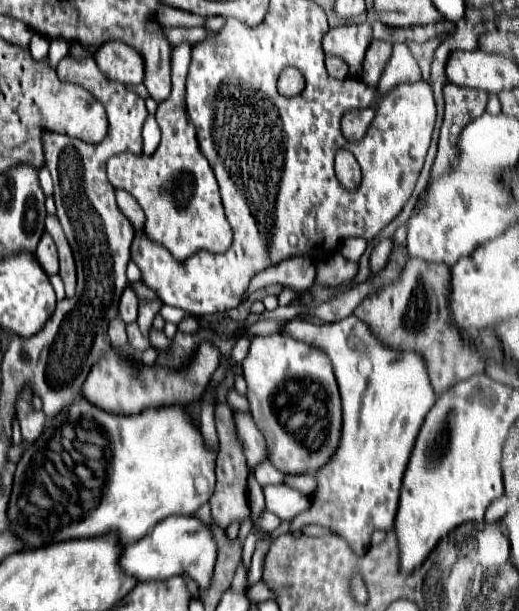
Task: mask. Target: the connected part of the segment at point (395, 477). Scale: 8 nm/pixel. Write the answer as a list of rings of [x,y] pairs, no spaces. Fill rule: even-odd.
[[[349,315],[343,321],[329,323],[329,325],[315,325],[309,321],[293,319],[285,325],[283,333],[297,337],[299,341],[305,341],[309,345],[317,345],[327,353],[327,357],[333,363],[341,399],[343,399],[343,433],[341,433],[339,449],[331,457],[331,461],[315,475],[319,489],[311,497],[313,501],[311,509],[307,513],[297,515],[291,521],[289,529],[293,529],[295,533],[295,531],[301,531],[307,523],[329,527],[349,543],[355,555],[363,555],[369,549],[369,539],[373,531],[393,529],[401,479],[409,461],[409,455],[413,451],[415,437],[423,425],[423,417],[429,413],[431,405],[435,403],[435,391],[431,387],[425,361],[415,351],[399,351],[399,349],[387,347],[385,343],[379,341],[379,337],[373,335],[367,323],[363,323],[355,315]]]

